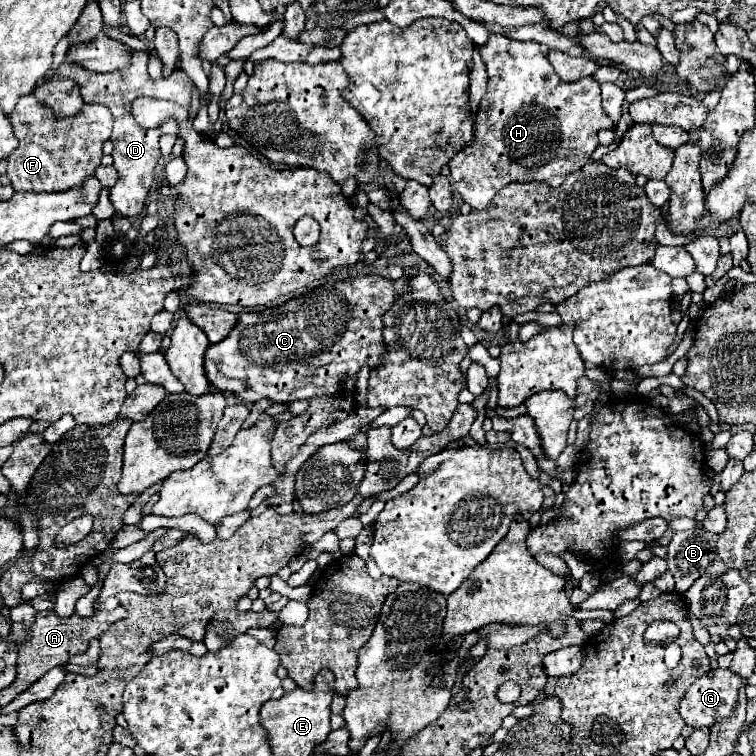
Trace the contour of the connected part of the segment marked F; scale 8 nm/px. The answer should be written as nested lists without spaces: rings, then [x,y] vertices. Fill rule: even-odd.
[[[31,94],[31,96],[19,98],[13,114],[9,116],[13,130],[17,134],[17,140],[19,140],[17,150],[7,158],[7,176],[9,176],[15,192],[61,192],[61,190],[69,190],[73,186],[81,186],[83,178],[91,176],[95,172],[95,168],[101,164],[103,144],[111,136],[113,118],[111,118],[107,106],[99,106],[99,104],[83,106],[81,116],[85,116],[85,124],[61,124],[65,120],[59,120],[57,132],[49,132],[51,136],[33,136],[35,132],[41,132],[41,134],[47,132],[43,128],[45,126],[43,110],[51,112],[49,106],[35,100]],[[27,102],[33,102],[33,106],[31,106],[33,112],[29,112]],[[19,116],[21,116],[21,120],[25,120],[29,124],[19,124]],[[25,132],[29,132],[29,136],[25,136]]]

